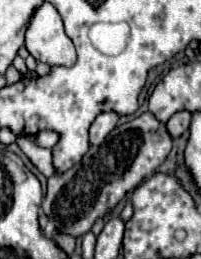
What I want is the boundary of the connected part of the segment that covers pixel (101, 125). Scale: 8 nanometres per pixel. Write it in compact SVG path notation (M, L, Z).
M103 112L101 116L97 116L91 126L91 146L101 146L107 140L109 132L115 128L117 120L119 116L115 112Z

